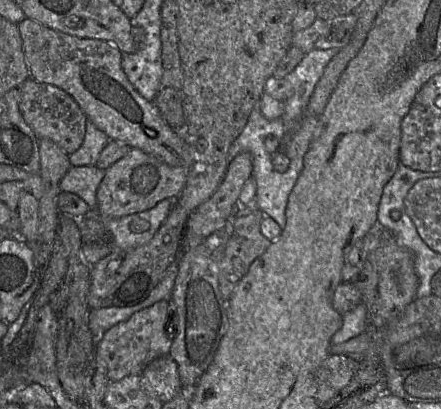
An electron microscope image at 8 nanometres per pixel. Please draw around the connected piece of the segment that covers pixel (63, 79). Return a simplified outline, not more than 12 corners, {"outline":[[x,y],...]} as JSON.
{"outline":[[28,18],[30,77],[110,140],[170,166],[194,149],[130,83],[123,53]]}

